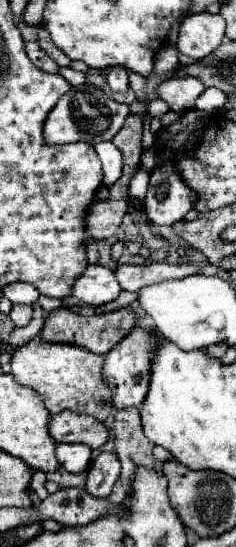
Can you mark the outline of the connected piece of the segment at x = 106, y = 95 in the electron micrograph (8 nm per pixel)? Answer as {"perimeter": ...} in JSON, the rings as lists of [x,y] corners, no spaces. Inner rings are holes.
{"perimeter":[[[85,83],[81,87],[71,87],[69,93],[65,93],[59,103],[51,109],[47,121],[45,121],[45,141],[47,145],[63,145],[63,143],[75,143],[85,141],[95,145],[97,137],[101,141],[111,141],[115,133],[121,129],[123,121],[131,113],[129,105],[119,103],[111,97],[109,89]]]}

